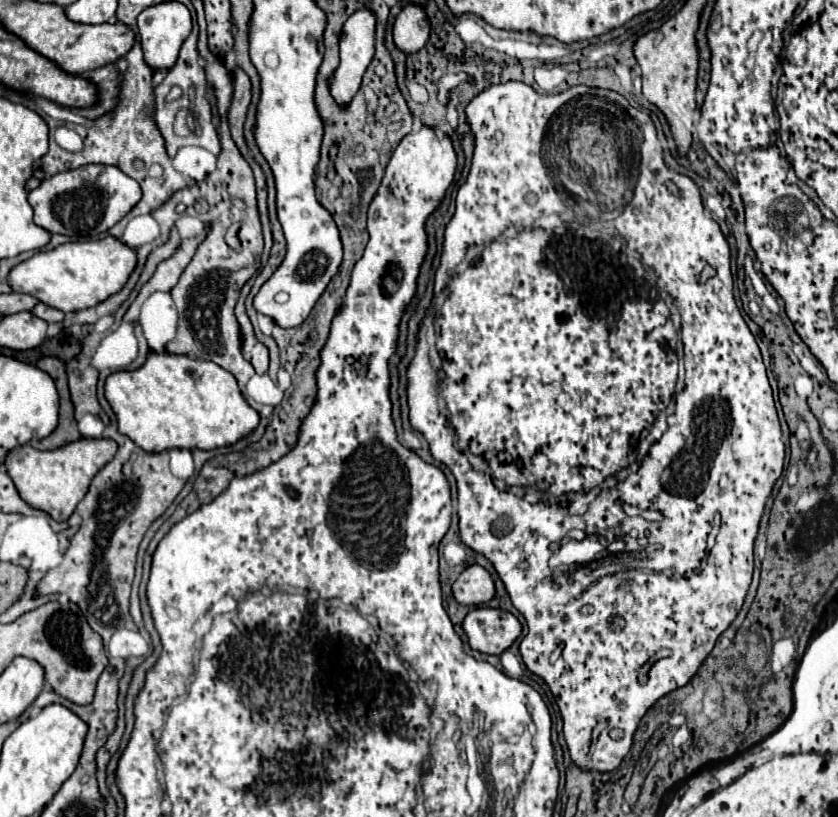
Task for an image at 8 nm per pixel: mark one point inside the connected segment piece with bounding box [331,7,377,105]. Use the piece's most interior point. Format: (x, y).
(358, 46)

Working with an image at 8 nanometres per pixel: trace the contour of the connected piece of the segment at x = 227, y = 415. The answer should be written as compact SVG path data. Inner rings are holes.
M151 353L137 371L117 371L107 377L105 397L113 407L119 431L145 451L201 449L235 445L257 425L259 415L245 401L235 377L213 361Z

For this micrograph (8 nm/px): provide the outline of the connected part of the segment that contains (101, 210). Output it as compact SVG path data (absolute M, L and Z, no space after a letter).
M85 165L57 173L29 193L29 205L35 211L35 223L49 233L61 233L79 239L97 239L123 219L141 199L141 187L135 179L107 165Z

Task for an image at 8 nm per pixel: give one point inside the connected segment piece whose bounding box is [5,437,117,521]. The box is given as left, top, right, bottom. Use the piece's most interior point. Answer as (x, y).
(55, 481)

